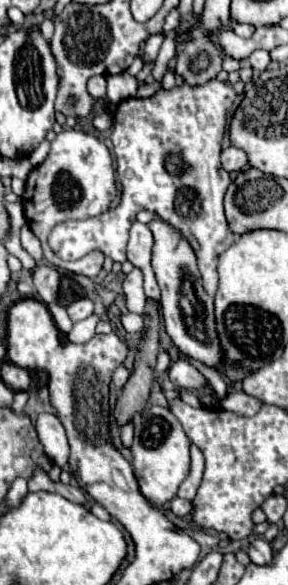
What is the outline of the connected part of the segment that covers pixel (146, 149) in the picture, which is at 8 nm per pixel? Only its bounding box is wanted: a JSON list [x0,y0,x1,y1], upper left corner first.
[48,81,236,297]

